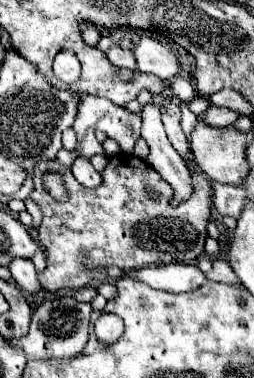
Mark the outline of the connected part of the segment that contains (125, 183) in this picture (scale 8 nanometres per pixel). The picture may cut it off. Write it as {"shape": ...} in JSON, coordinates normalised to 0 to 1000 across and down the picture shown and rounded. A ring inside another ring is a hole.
{"shape":[[[457,410],[425,421],[402,458],[409,479],[378,500],[323,495],[283,452],[205,426],[157,426],[134,442],[134,505],[126,532],[165,553],[165,595],[150,606],[150,638],[181,675],[181,712],[150,717],[150,738],[177,770],[248,765],[307,767],[339,759],[370,738],[370,717],[457,701],[488,722],[535,717],[583,701],[661,701],[661,696],[740,696],[764,701],[803,675],[811,595],[827,579],[827,474],[803,463],[756,463],[764,516],[748,532],[693,548],[669,542],[685,511],[677,495],[583,442],[575,426],[520,410]],[[181,452],[228,452],[276,505],[260,537],[213,532],[165,489],[165,463]],[[575,495],[622,511],[622,526],[575,516]]]}

